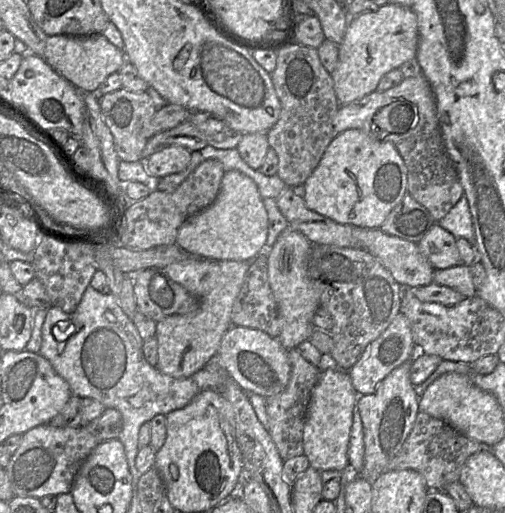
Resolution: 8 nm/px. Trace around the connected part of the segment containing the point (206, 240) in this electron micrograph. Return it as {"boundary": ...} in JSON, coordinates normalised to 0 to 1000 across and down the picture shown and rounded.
{"boundary":[[[469,331],[444,335],[424,394],[354,444],[349,476],[382,499],[420,507],[497,509],[523,491],[531,419],[507,357]]]}

